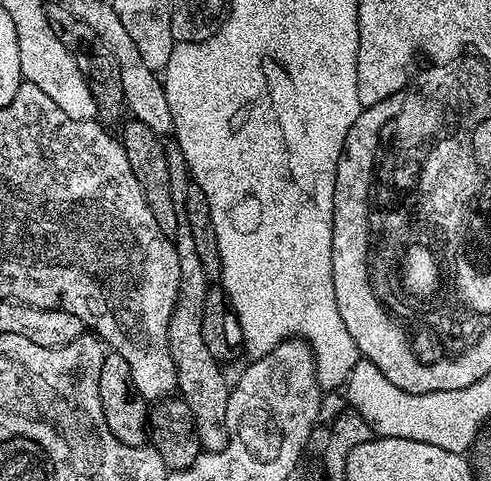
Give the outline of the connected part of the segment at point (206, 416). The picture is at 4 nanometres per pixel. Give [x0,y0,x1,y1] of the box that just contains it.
[167,144,230,452]

